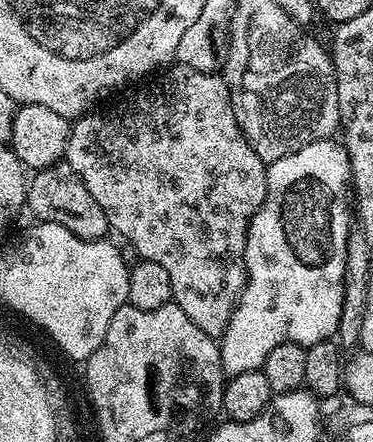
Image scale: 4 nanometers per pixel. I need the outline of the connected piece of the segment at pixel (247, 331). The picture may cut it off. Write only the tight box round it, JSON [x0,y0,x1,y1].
[218,138,353,376]

